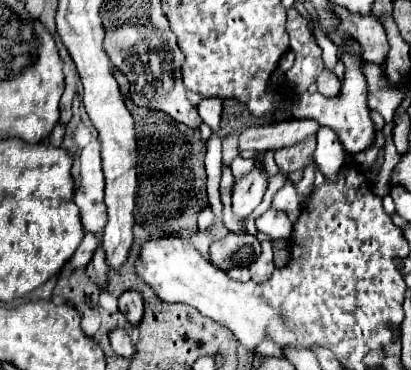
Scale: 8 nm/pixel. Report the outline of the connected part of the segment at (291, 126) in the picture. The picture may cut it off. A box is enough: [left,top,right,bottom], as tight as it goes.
[238,118,320,154]

